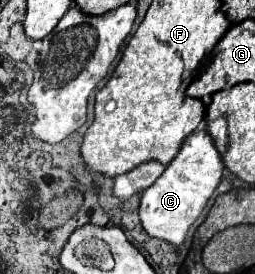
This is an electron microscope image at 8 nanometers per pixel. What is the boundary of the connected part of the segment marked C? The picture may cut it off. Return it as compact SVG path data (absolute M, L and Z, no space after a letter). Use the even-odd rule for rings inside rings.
M205 131L189 135L183 141L177 157L163 171L163 175L149 189L141 193L139 217L141 217L141 225L147 231L147 235L167 241L175 247L181 245L189 227L201 215L209 197L217 189L223 177L223 169L225 167L221 163L221 155L211 143L211 137Z

